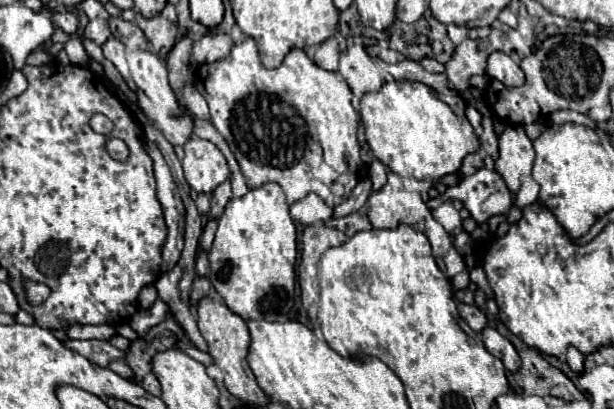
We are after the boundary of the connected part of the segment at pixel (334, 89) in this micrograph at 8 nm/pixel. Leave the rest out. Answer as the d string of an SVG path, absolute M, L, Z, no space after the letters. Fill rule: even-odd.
M246 37L242 43L232 47L228 57L220 59L216 63L200 65L196 71L194 83L198 85L202 97L206 99L206 103L210 107L212 125L226 139L250 189L256 189L256 187L262 187L262 185L274 181L284 189L290 205L294 201L302 199L306 193L316 193L330 207L336 207L338 203L342 203L346 199L346 195L352 191L352 187L360 181L362 161L360 161L360 145L356 139L356 129L358 129L360 118L352 107L352 93L350 93L344 77L338 71L326 71L326 69L318 67L306 55L304 49L292 49L280 67L266 69L258 59L256 41L252 37ZM302 121L308 127L308 131L314 131L318 135L318 145L322 147L322 159L326 165L330 165L338 173L338 177L340 177L338 181L344 185L344 197L336 197L326 183L322 183L318 177L310 177L310 163L304 157L304 153L298 151L298 147L294 143L294 129L296 129L296 125L302 125Z

